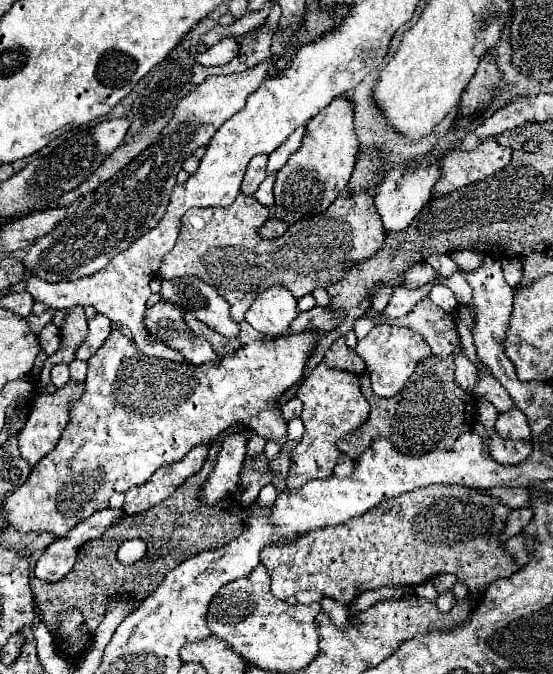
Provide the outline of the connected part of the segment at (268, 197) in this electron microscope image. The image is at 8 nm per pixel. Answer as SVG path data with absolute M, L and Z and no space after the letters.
M275 174L267 175L265 180L263 180L263 184L259 186L259 190L255 192L255 198L257 198L261 204L265 204L265 206L273 206L273 202L275 202L273 192L275 179Z

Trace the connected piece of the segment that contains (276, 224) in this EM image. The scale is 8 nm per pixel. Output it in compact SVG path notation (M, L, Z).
M269 218L269 220L263 224L263 228L259 228L259 232L261 232L261 236L263 236L263 238L279 238L279 236L283 236L283 234L285 234L287 226L289 226L289 224L287 224L285 220Z

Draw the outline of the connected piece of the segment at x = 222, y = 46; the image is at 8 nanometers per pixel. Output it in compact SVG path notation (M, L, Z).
M225 38L225 40L221 40L219 44L211 46L207 52L197 54L195 60L197 60L199 64L203 64L203 66L223 66L223 64L227 64L229 60L233 60L233 58L237 56L237 52L239 52L237 42Z

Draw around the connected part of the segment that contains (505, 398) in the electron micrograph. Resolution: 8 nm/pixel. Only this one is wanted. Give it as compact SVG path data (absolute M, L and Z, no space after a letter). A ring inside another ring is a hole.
M477 366L477 368L479 368L479 384L477 384L477 388L473 390L473 394L487 398L487 400L497 408L499 414L513 410L513 408L515 408L515 402L513 402L513 398L505 392L505 388L499 384L499 380L493 378L493 376L485 370L485 366Z

